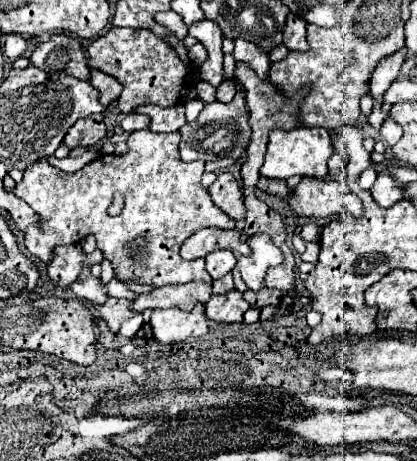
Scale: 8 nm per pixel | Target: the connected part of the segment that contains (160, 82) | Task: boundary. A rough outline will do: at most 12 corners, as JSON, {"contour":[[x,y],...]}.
{"contour":[[112,27],[88,65],[124,85],[122,113],[172,107],[188,85],[176,51],[146,29]]}

